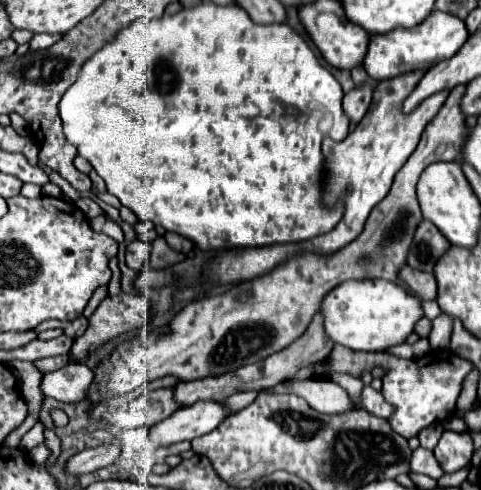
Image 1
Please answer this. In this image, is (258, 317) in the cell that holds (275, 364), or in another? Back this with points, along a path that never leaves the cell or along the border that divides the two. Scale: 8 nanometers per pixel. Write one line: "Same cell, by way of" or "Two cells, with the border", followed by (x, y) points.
Two cells, with the border (222, 376), (231, 370), (254, 363), (255, 360), (269, 358), (271, 354), (287, 348), (287, 346), (290, 346), (307, 331), (310, 319), (315, 314)

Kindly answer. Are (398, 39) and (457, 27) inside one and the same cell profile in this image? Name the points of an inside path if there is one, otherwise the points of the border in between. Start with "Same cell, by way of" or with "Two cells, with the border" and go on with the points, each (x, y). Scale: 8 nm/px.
Same cell, by way of (412, 40)

